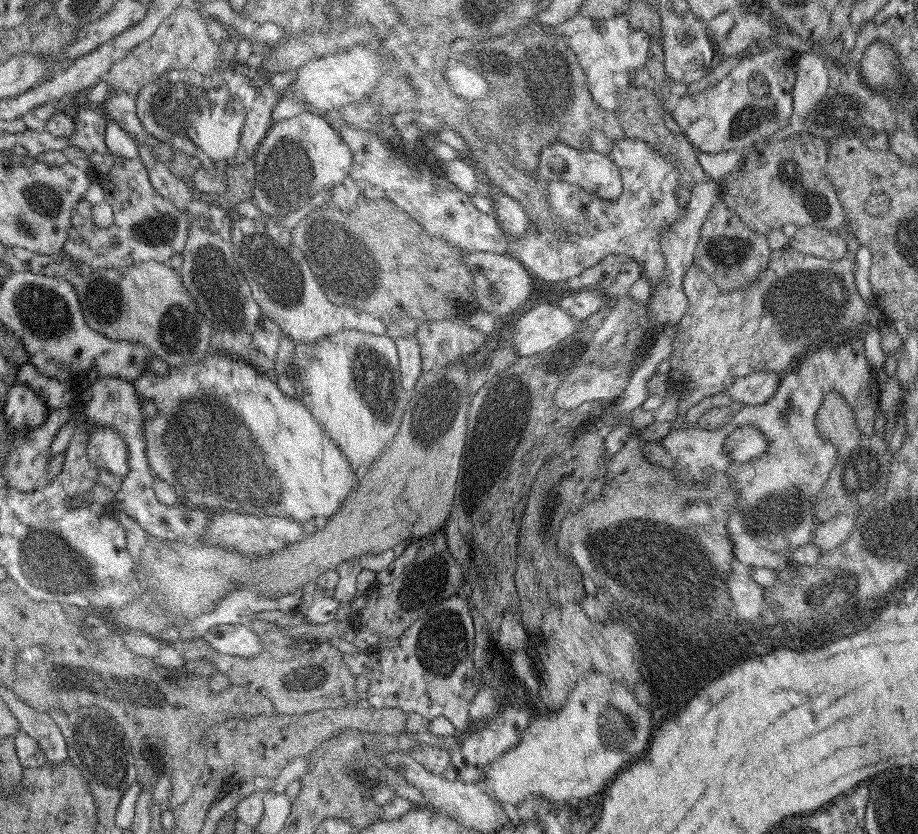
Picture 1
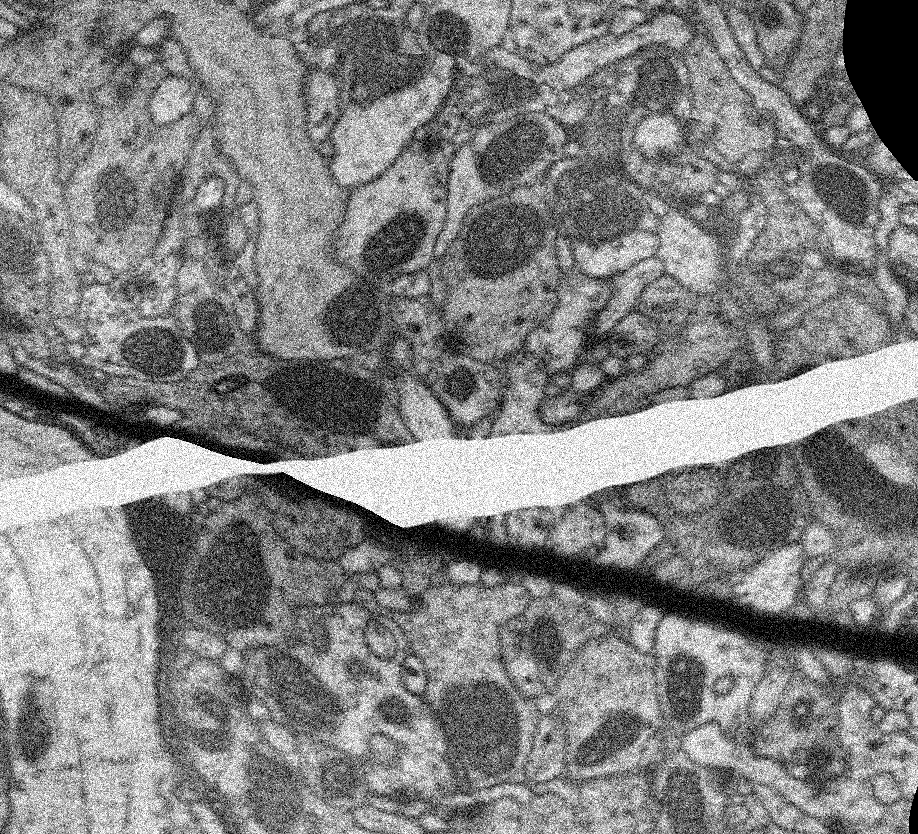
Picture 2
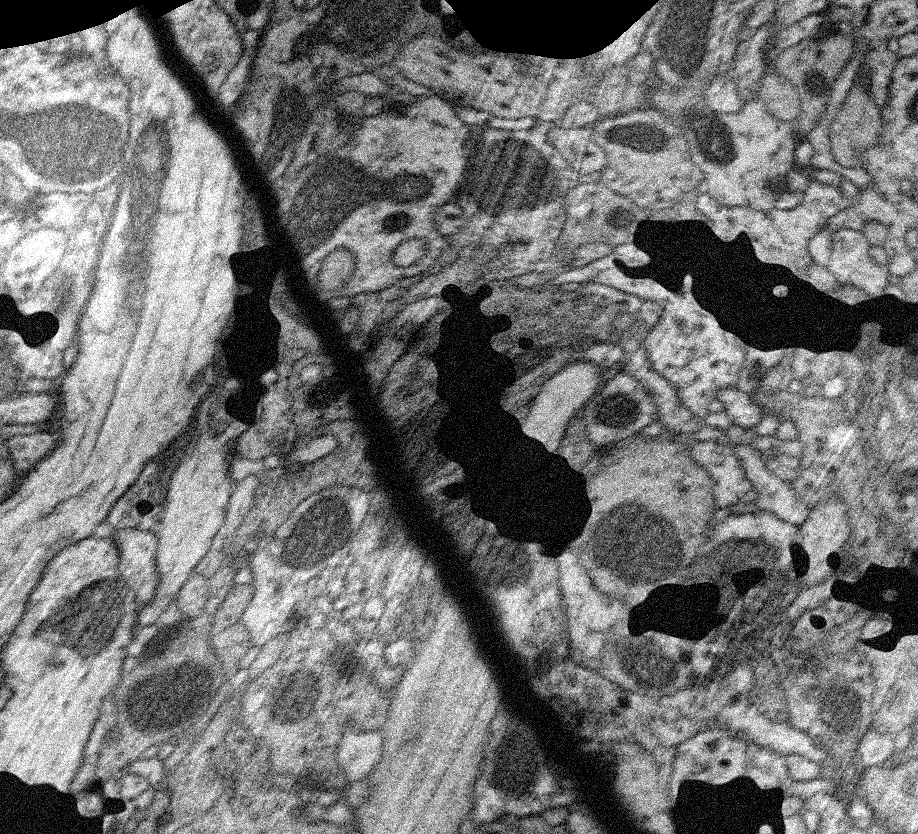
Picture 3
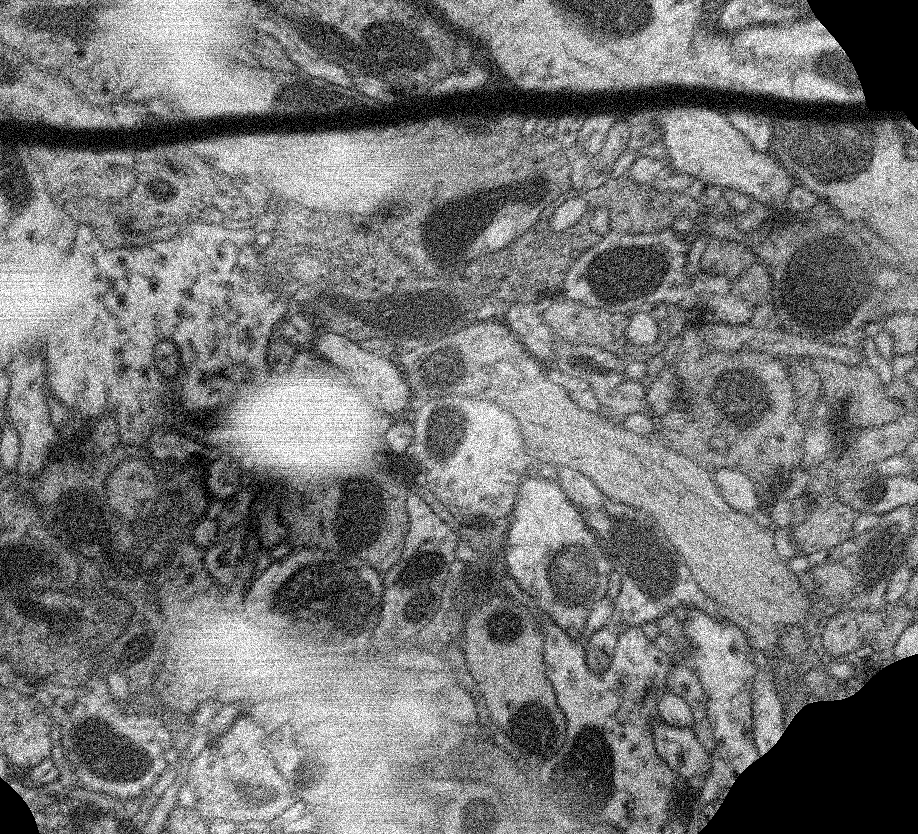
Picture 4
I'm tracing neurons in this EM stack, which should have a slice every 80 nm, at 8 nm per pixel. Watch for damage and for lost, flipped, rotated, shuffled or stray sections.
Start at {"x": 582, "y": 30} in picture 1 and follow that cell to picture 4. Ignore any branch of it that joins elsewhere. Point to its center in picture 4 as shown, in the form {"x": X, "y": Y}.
{"x": 26, "y": 406}

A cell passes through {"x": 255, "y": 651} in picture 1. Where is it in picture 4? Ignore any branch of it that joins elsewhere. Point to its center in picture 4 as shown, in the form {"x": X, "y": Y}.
{"x": 736, "y": 490}

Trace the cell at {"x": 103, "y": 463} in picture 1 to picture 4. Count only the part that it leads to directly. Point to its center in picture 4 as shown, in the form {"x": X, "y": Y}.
{"x": 612, "y": 766}

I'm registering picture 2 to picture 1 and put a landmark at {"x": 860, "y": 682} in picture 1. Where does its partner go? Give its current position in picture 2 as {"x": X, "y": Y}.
{"x": 106, "y": 724}

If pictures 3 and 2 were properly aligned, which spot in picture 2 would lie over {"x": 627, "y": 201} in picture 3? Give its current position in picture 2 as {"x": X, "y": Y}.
{"x": 565, "y": 662}

